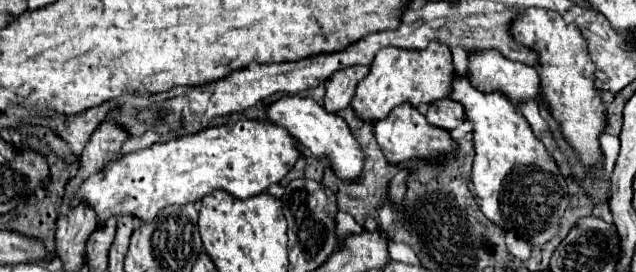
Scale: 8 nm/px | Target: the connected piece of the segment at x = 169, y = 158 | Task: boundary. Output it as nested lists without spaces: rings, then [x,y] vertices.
[[[230,120],[222,126],[212,126],[120,156],[102,172],[92,174],[80,184],[72,206],[80,202],[90,206],[98,216],[98,226],[104,226],[110,216],[124,214],[152,222],[158,210],[202,200],[214,190],[224,190],[240,200],[252,198],[270,184],[280,182],[296,164],[298,156],[298,144],[284,128],[260,120]]]

